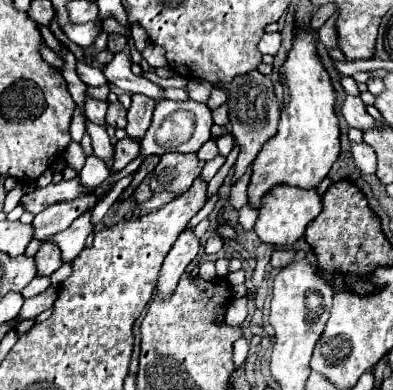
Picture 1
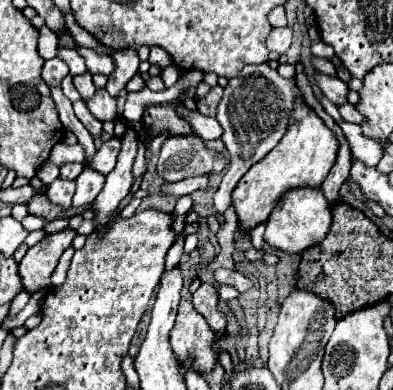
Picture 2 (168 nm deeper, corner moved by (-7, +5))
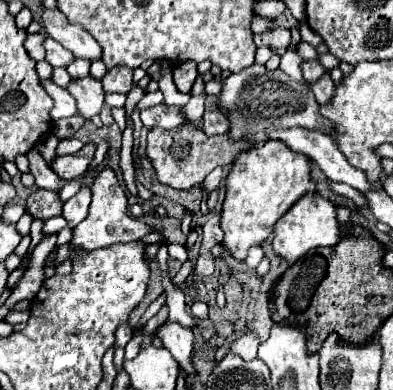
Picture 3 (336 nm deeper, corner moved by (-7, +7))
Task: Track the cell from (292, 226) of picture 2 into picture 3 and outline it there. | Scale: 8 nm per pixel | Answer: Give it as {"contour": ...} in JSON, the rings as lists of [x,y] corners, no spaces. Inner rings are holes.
{"contour":[[[308,193],[300,197],[274,225],[272,249],[276,255],[284,257],[290,265],[304,257],[310,249],[316,247],[334,247],[340,241],[340,225],[336,221],[336,207],[320,197],[318,193]]]}

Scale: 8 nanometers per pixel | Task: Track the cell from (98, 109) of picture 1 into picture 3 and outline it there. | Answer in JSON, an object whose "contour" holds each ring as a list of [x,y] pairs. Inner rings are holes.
{"contour":[[[74,59],[74,61],[66,67],[66,71],[70,73],[72,79],[86,77],[86,75],[88,75],[88,65],[90,65],[90,61],[86,61],[86,59]]]}

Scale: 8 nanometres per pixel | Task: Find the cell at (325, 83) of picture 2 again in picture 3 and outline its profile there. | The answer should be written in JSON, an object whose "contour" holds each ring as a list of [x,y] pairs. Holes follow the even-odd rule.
{"contour":[[[308,59],[308,61],[302,61],[300,69],[302,69],[302,75],[304,75],[304,81],[308,81],[308,83],[312,83],[312,81],[320,79],[320,77],[324,75],[324,71],[326,71],[326,69],[318,63],[318,59]]]}

